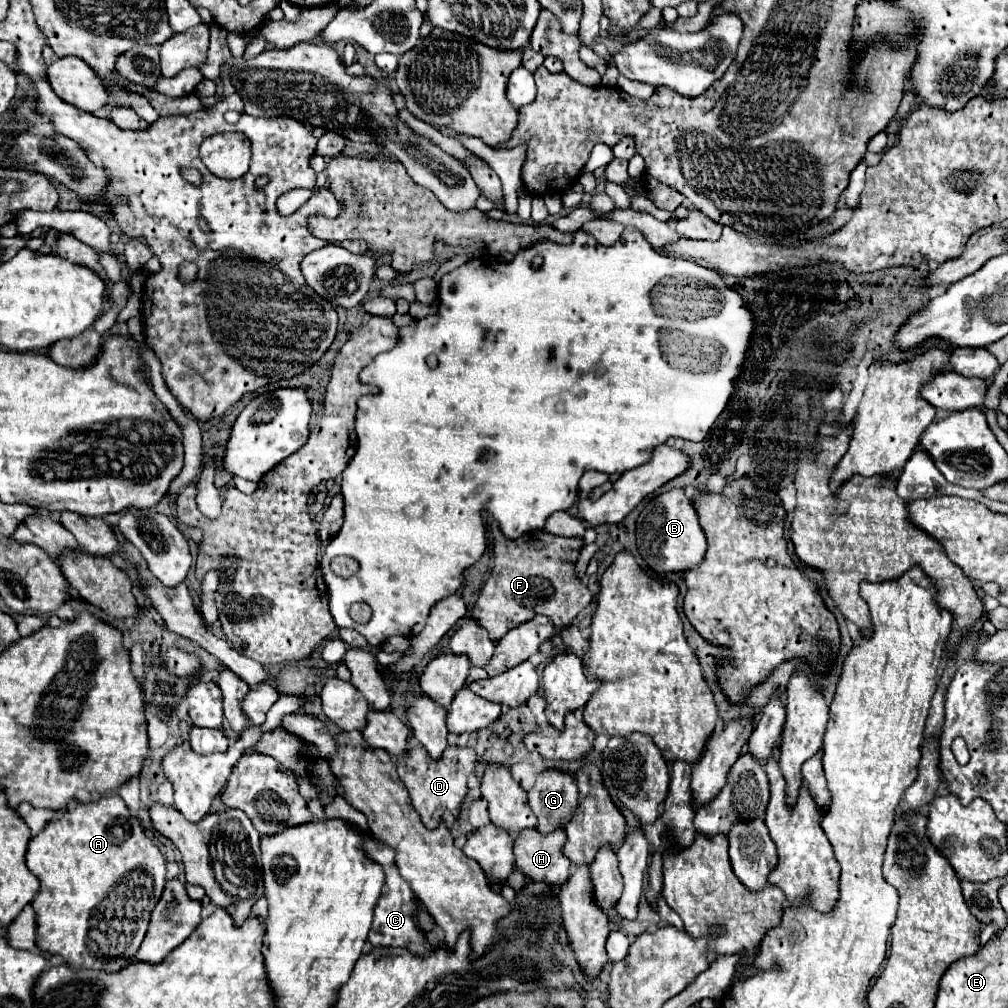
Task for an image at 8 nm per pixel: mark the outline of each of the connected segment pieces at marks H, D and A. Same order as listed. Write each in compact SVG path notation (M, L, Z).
M562 828L552 834L538 834L524 830L514 842L516 868L528 882L544 882L548 886L562 886L570 878L570 862L562 854L566 834Z
M448 746L442 760L432 760L426 750L414 748L408 752L402 762L398 762L398 776L408 788L410 800L416 806L418 814L422 816L422 824L426 828L438 828L444 822L444 812L450 812L454 818L460 816L462 800L468 794L468 776L474 772L476 766L476 752L472 748L458 748Z
M104 796L98 802L78 804L78 808L64 812L60 820L54 820L54 822L46 824L46 828L36 838L30 840L26 862L28 862L30 872L40 880L40 892L34 898L32 908L36 912L36 946L42 952L60 954L72 970L92 968L92 970L104 970L104 972L118 972L130 960L134 960L134 956L136 956L136 952L138 952L138 948L144 940L144 934L148 930L150 914L152 914L154 906L158 904L158 900L162 896L162 890L164 890L164 884L166 884L166 860L164 860L162 852L152 844L152 840L144 834L144 828L140 826L140 822L130 816L130 812L128 812L128 808L126 808L126 804L122 802L120 796Z

